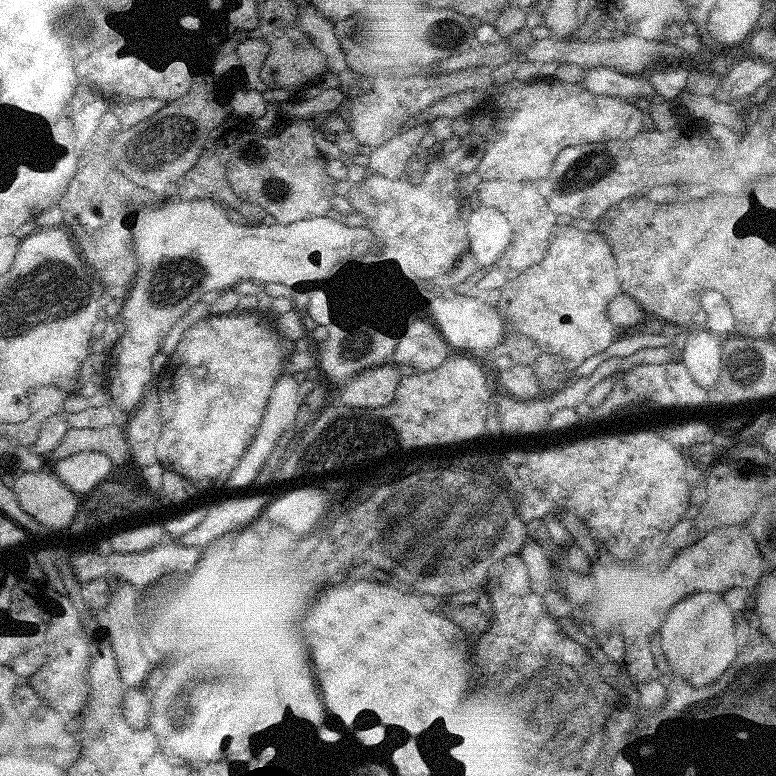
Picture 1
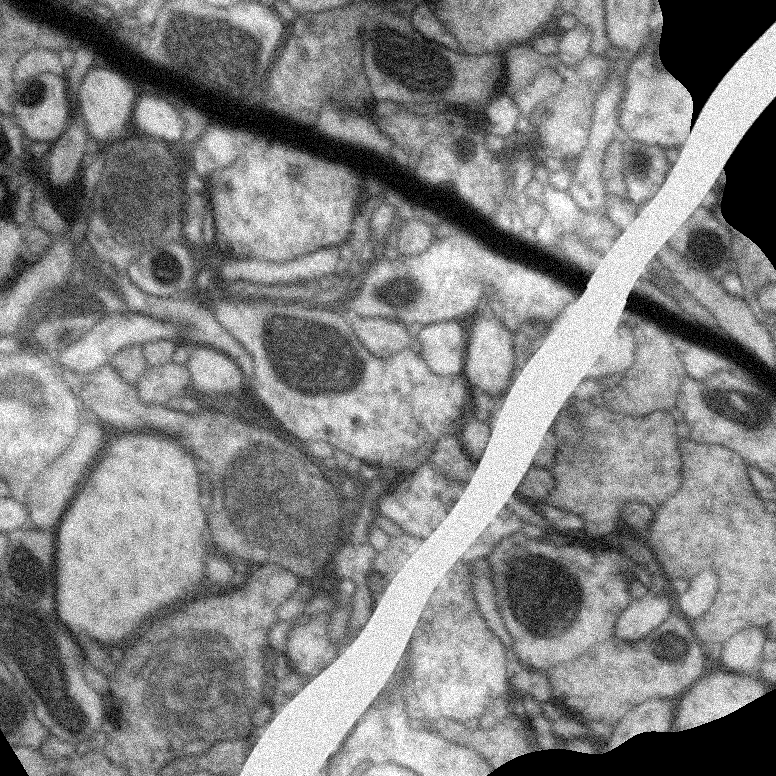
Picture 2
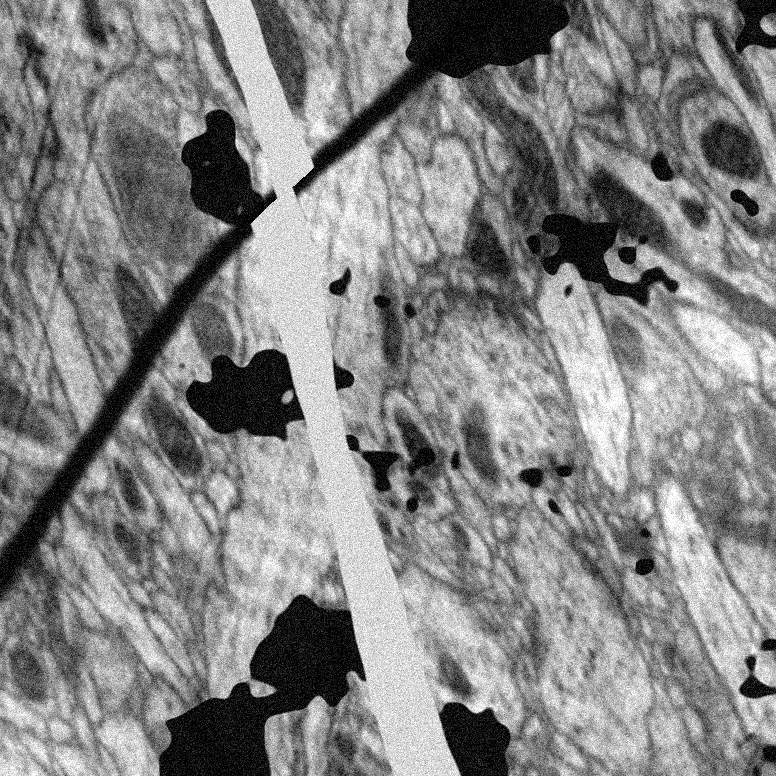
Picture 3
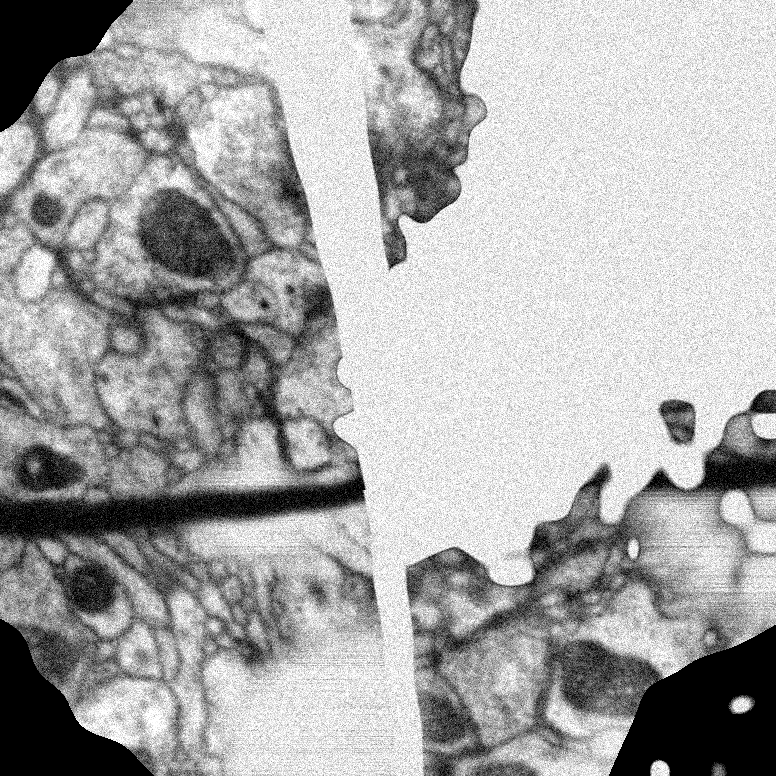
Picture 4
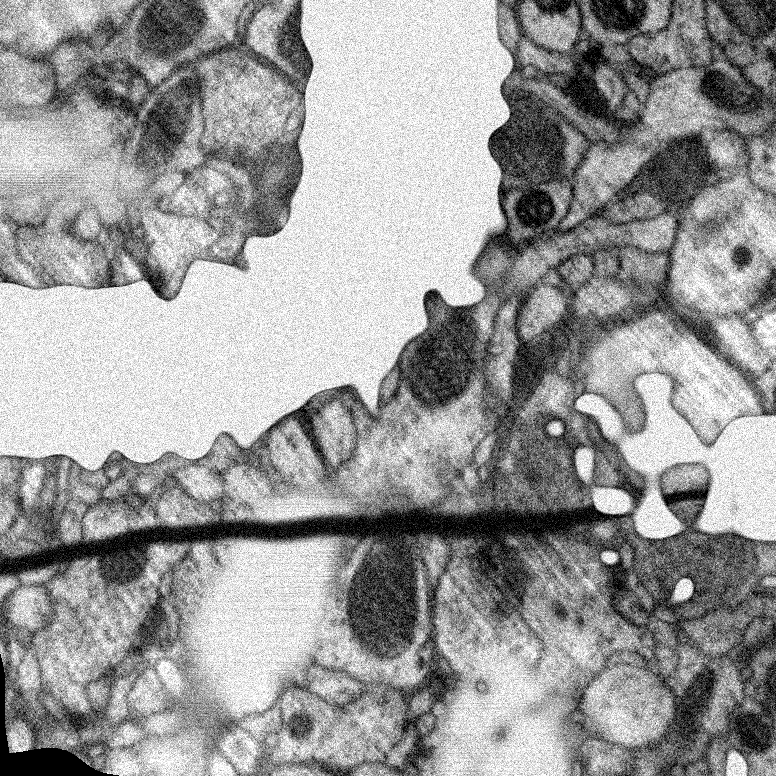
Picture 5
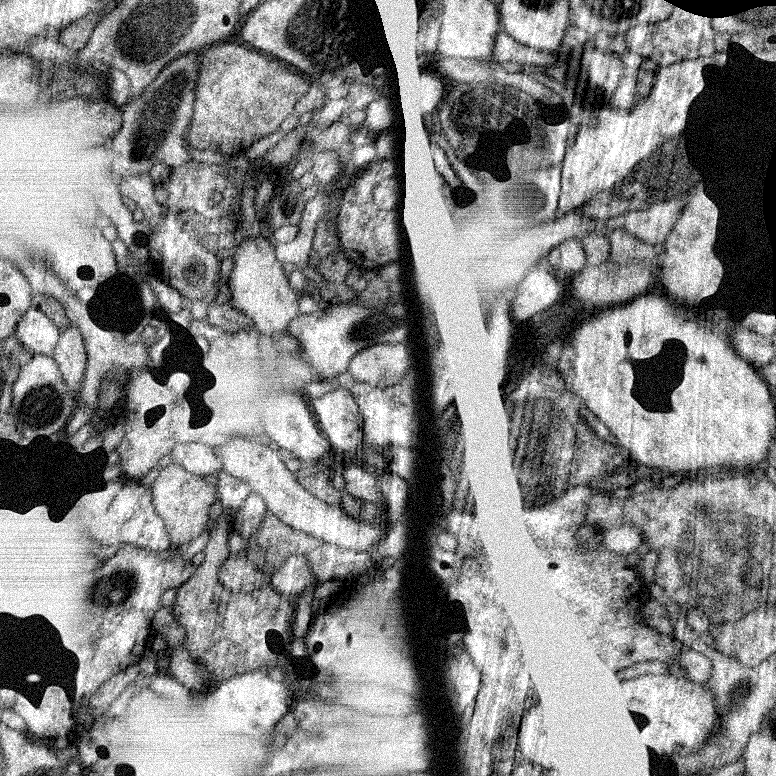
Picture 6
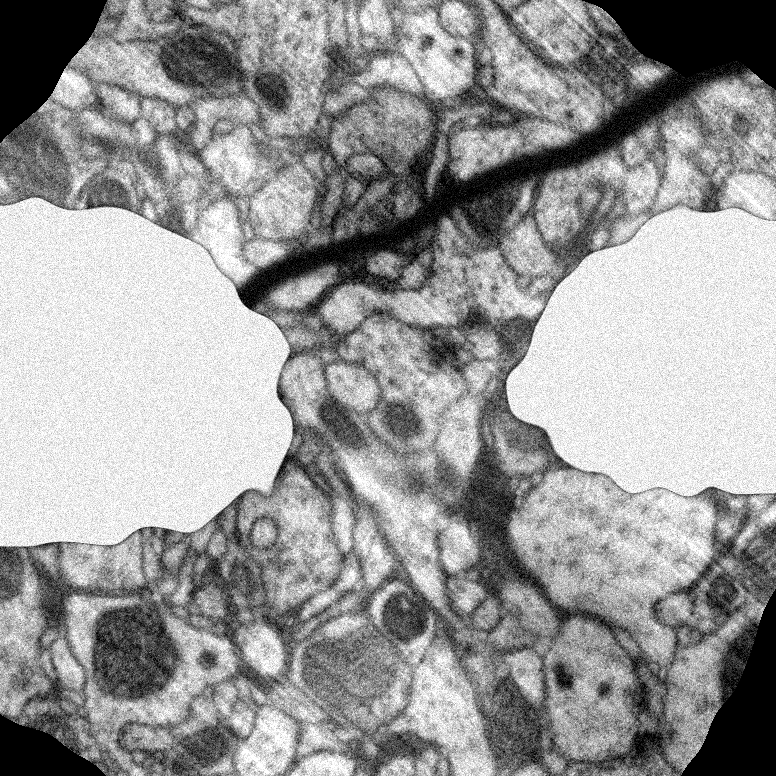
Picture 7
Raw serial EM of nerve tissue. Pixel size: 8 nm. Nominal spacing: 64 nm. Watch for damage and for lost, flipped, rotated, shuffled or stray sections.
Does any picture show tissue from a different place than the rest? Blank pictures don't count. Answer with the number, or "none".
3

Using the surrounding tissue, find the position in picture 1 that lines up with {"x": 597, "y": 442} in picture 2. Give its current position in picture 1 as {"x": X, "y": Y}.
{"x": 539, "y": 299}

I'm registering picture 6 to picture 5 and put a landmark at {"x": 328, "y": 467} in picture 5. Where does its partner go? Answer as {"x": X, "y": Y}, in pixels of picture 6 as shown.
{"x": 335, "y": 445}

